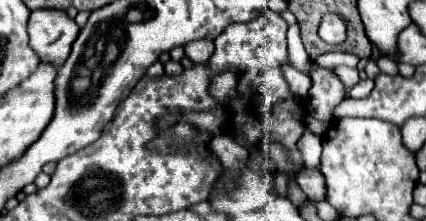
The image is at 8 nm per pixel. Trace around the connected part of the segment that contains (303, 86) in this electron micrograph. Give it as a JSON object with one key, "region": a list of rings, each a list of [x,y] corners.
{"region":[[[285,67],[285,77],[289,79],[289,87],[295,91],[295,95],[299,95],[301,99],[307,97],[307,91],[311,89],[311,77],[297,71],[295,67]]]}

